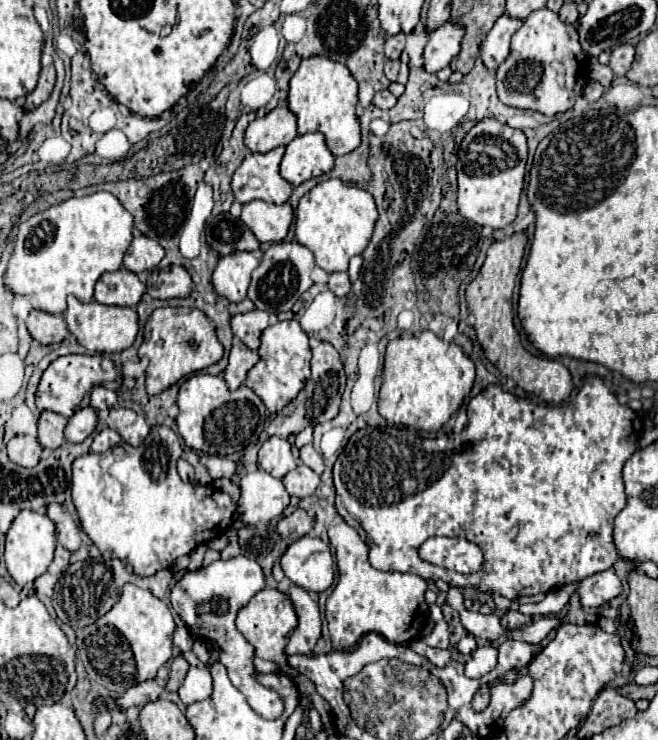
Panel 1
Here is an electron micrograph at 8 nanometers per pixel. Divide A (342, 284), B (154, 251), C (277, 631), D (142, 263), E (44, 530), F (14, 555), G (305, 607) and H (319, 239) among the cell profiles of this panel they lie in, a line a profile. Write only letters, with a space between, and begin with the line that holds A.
A
B D
C
E F
G
H

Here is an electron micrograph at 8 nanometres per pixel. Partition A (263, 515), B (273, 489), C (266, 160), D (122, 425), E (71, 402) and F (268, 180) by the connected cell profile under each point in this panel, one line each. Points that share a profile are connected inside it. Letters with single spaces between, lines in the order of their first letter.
A B
C F
D
E

